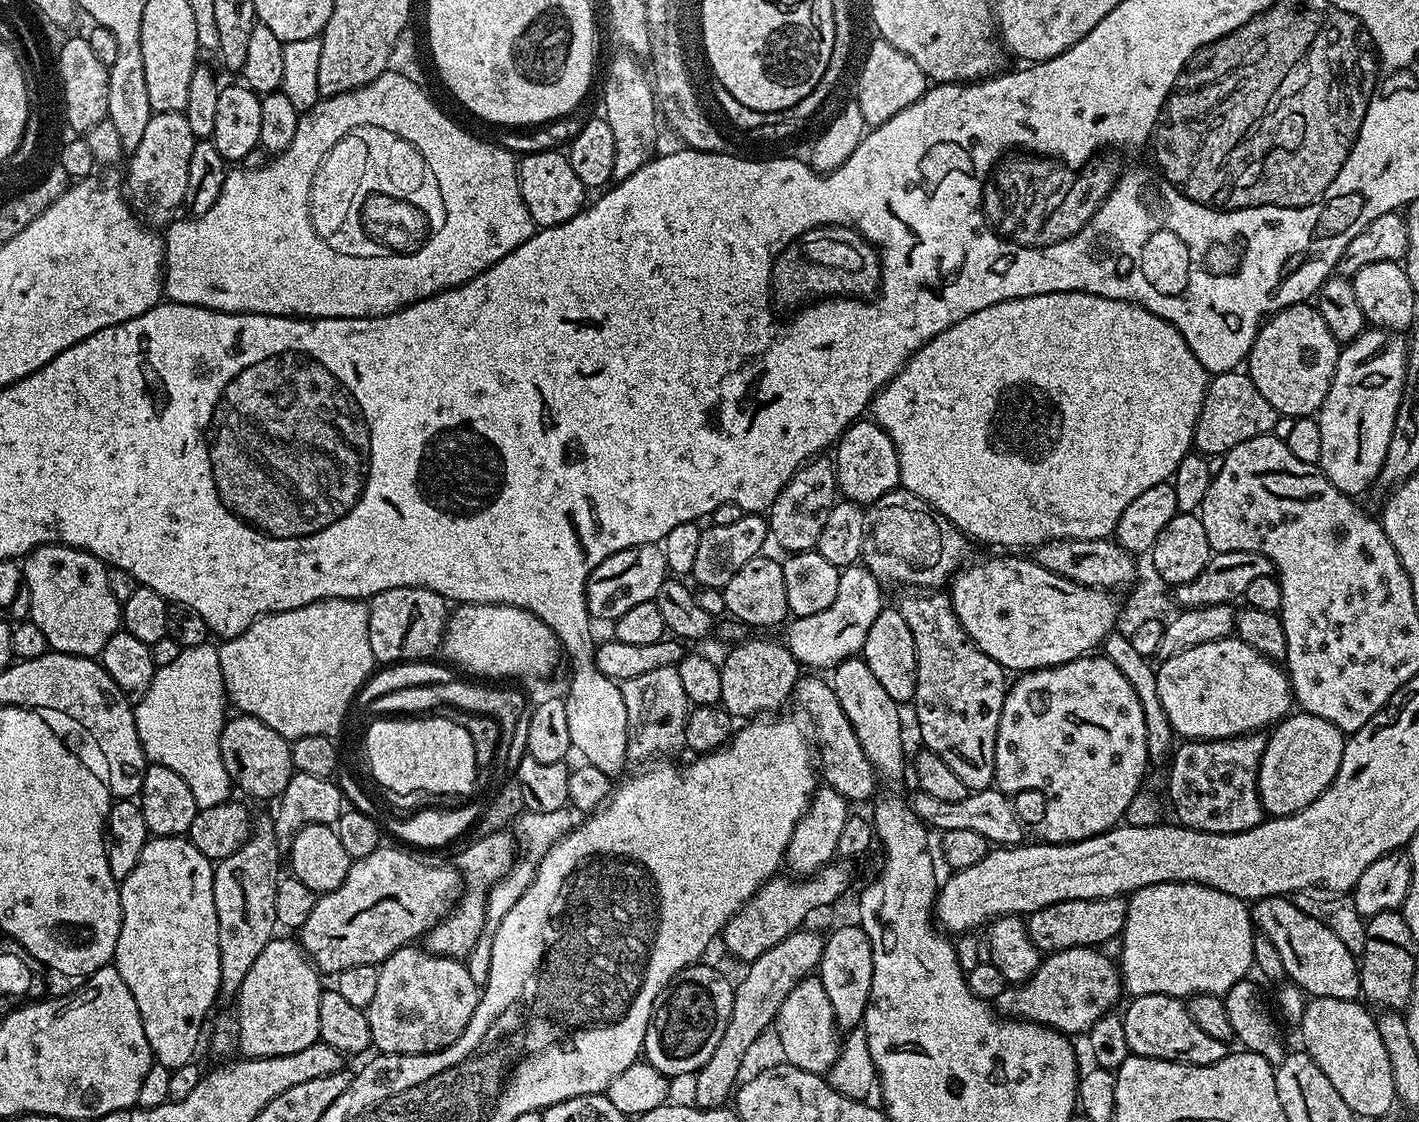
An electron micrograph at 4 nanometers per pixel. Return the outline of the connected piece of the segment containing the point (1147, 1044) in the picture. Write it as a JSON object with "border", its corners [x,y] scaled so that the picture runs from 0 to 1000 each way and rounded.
{"border":[[[815,885],[798,888],[795,892],[795,899],[791,902],[791,908],[797,940],[844,950],[855,948],[863,941],[863,928],[853,925],[853,922],[850,922],[850,918],[847,918],[847,914],[844,914],[844,911],[839,907],[837,896],[834,890]]]}

